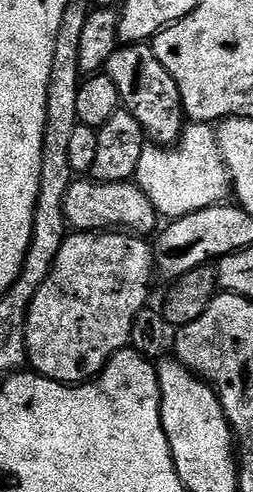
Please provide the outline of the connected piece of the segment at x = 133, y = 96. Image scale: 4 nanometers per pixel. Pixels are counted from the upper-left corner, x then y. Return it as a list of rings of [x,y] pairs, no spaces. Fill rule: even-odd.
[[[120,45],[113,56],[109,56],[105,73],[117,87],[122,109],[128,110],[134,116],[137,124],[141,124],[144,135],[154,145],[173,146],[179,141],[185,129],[181,92],[177,88],[177,80],[173,80],[173,76],[165,72],[165,64],[157,60],[150,45]]]

